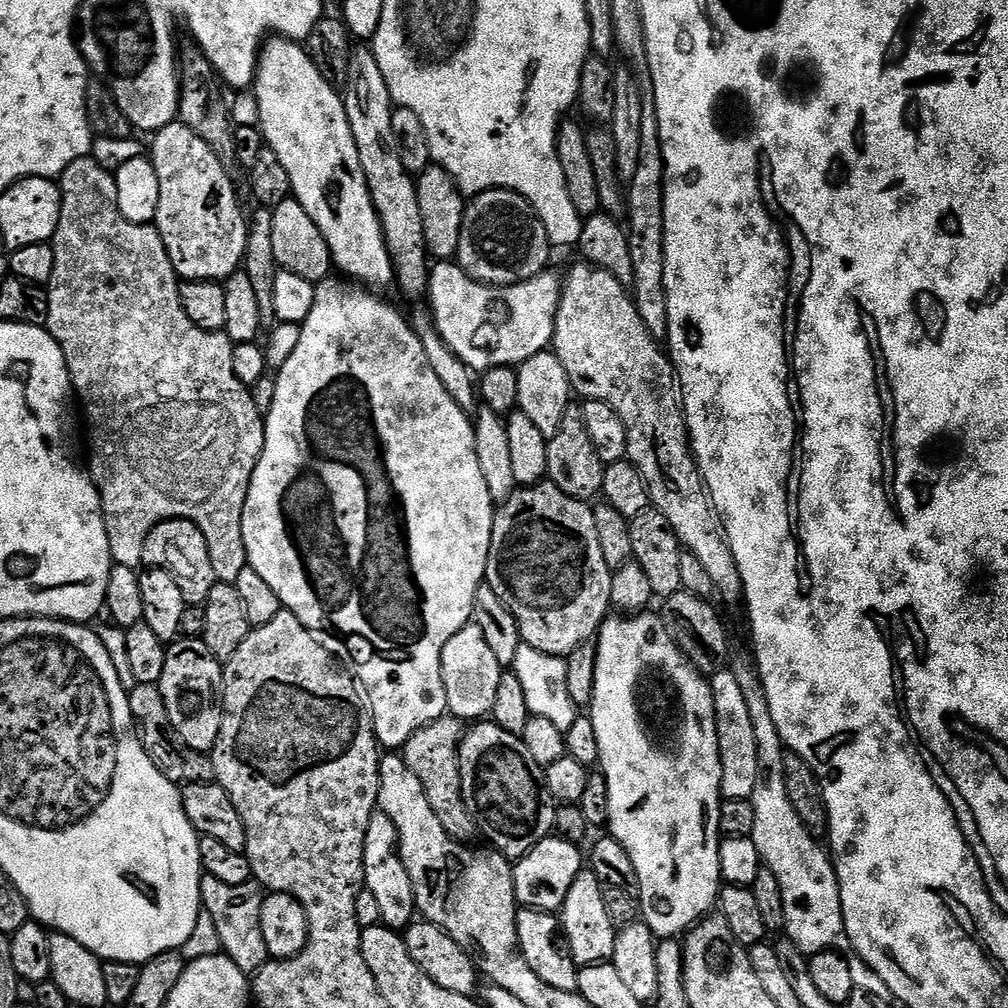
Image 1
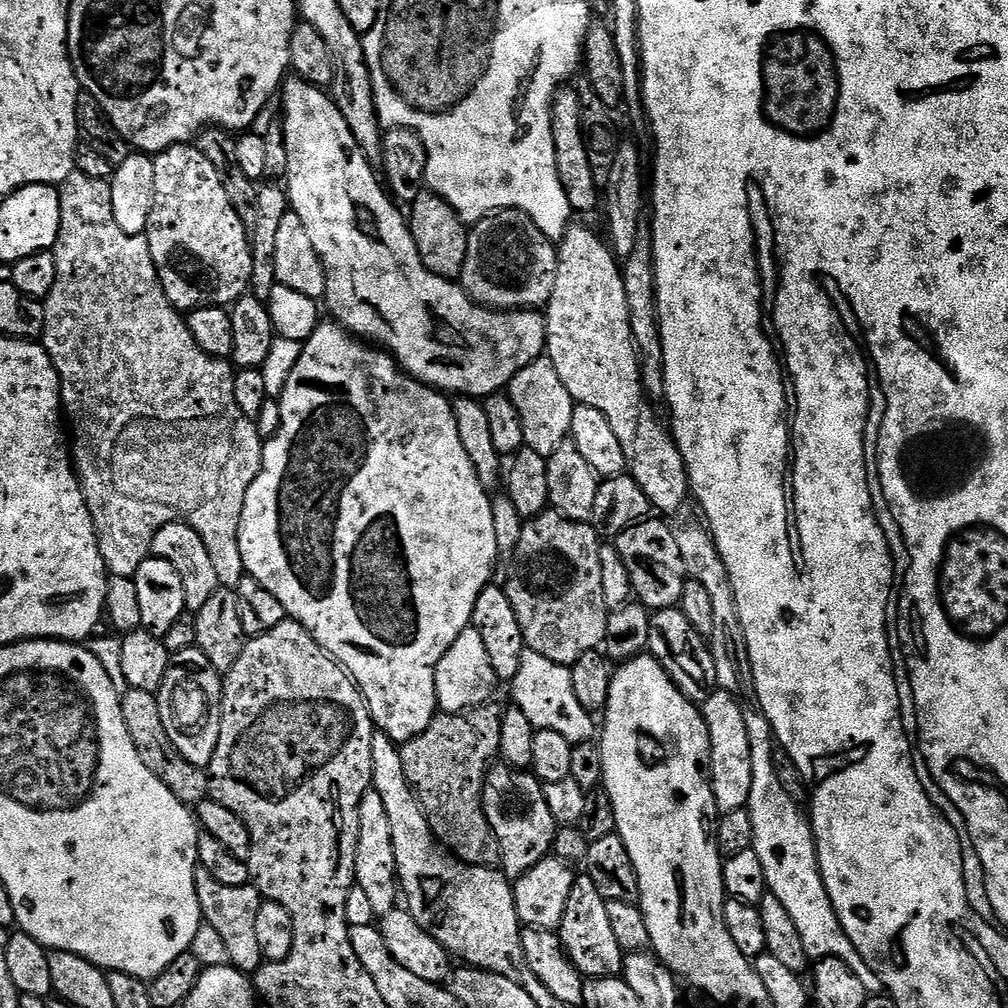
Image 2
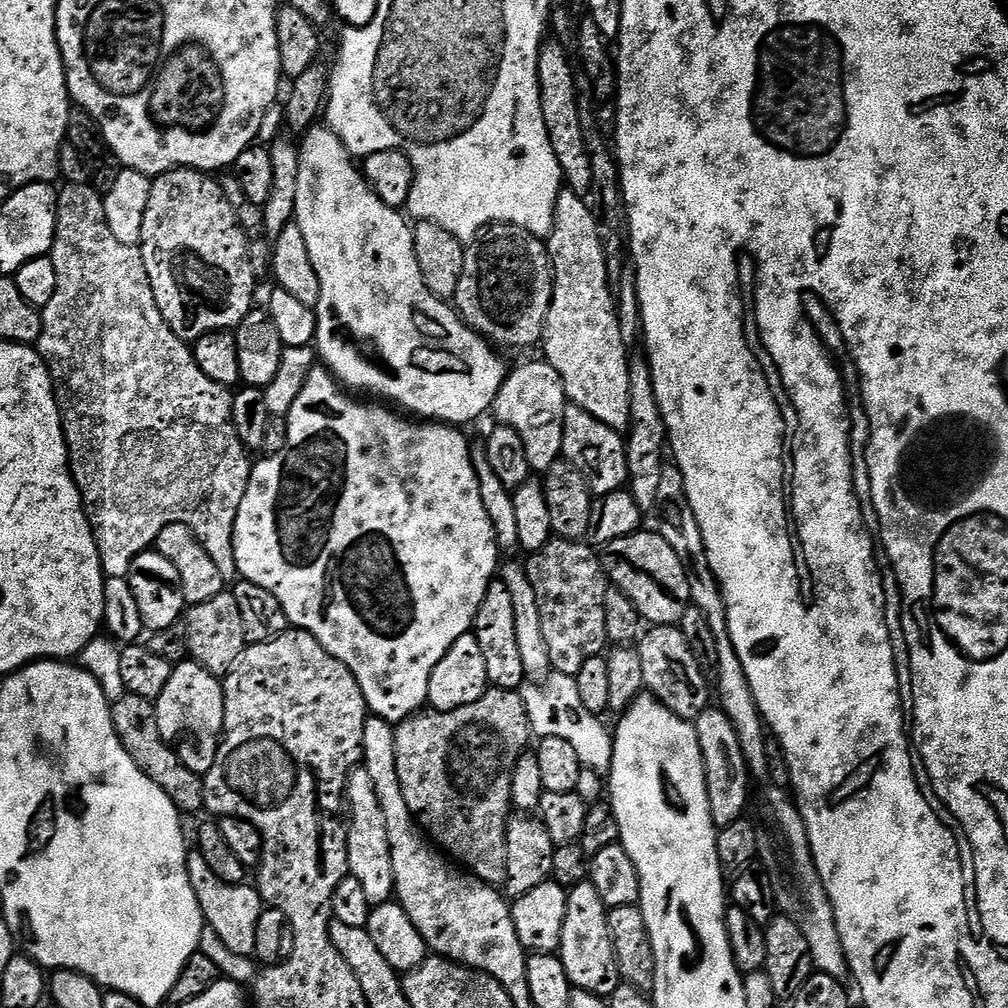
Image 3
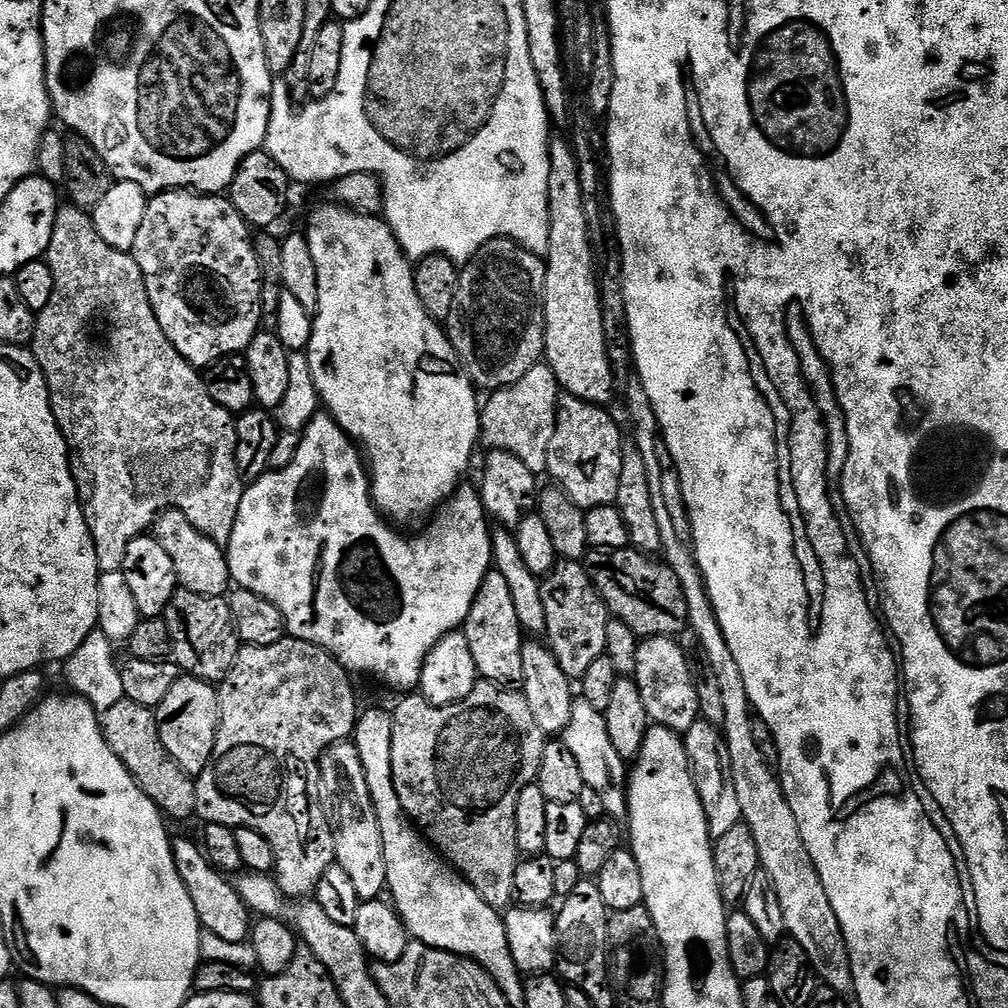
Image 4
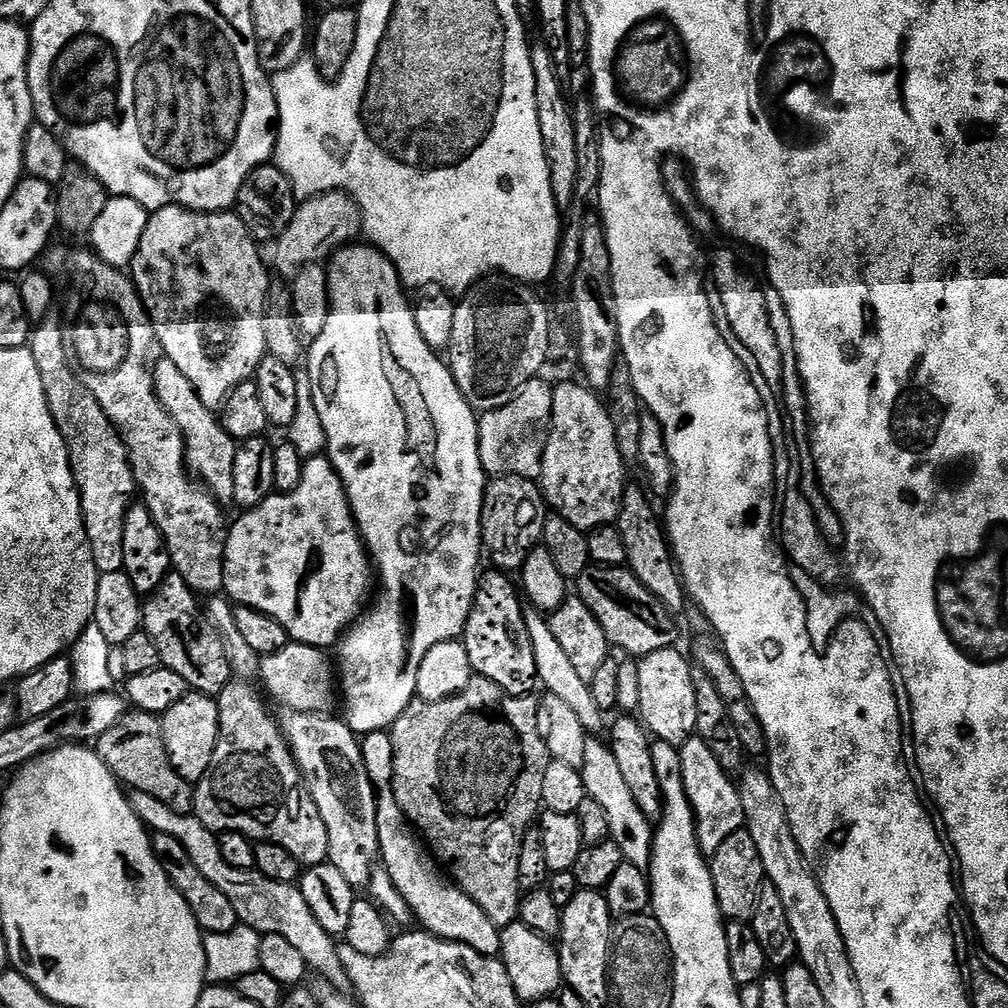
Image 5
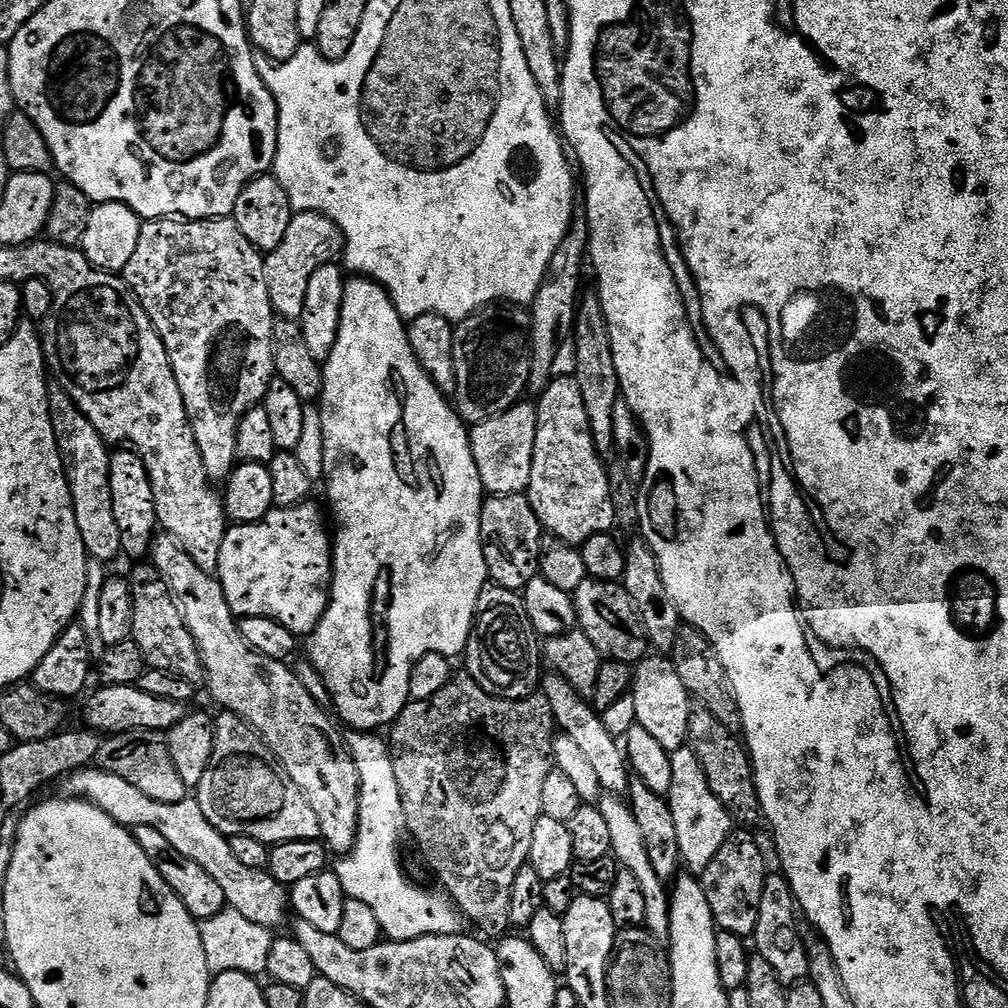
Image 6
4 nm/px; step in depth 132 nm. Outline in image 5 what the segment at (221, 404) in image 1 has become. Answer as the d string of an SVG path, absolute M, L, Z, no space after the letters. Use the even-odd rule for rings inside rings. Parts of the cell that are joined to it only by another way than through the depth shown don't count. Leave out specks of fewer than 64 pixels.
M55 318L39 321L33 327L30 347L34 362L38 362L38 374L42 374L50 414L68 447L68 461L80 490L82 518L96 568L100 573L121 571L124 519L133 503L132 495L138 492L138 476L132 471L128 450L102 406L98 406L98 398L86 390L79 375L70 367L61 321ZM160 358L157 364L155 361L152 368L152 385L156 387L156 396L162 406L168 411L170 418L174 418L178 430L184 435L184 458L187 467L199 477L203 487L207 488L221 505L231 505L234 501L234 458L237 441L233 440L230 434L226 434L217 413L206 407L202 398L198 398L186 374L182 374L182 370L174 366L174 362L167 358Z

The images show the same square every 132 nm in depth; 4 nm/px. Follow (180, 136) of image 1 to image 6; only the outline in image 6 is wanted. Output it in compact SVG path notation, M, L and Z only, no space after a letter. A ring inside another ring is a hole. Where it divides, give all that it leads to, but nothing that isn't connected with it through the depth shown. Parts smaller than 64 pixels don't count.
M183 218L150 220L141 223L138 246L134 246L134 254L130 257L127 266L124 267L122 275L133 294L136 295L137 302L146 310L150 322L155 326L157 334L160 335L162 342L166 346L170 366L174 370L178 390L182 390L182 398L186 402L186 414L192 423L194 438L198 442L198 450L202 454L202 462L206 466L208 479L213 482L227 481L232 474L232 469L238 463L236 454L238 426L242 422L244 415L263 401L270 382L276 376L274 341L272 339L274 313L270 302L270 290L266 286L264 256L248 241L246 234L242 234L242 230L238 230L235 220L231 218L221 218L219 220L185 220Z

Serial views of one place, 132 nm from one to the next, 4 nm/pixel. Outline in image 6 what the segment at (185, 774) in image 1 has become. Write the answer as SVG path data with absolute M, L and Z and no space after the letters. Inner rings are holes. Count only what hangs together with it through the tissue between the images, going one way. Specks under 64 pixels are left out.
M118 732L109 735L101 743L94 764L103 772L118 774L118 778L142 790L142 794L154 798L154 802L173 804L189 799L190 789L174 767L174 758L170 758L170 746L163 732Z

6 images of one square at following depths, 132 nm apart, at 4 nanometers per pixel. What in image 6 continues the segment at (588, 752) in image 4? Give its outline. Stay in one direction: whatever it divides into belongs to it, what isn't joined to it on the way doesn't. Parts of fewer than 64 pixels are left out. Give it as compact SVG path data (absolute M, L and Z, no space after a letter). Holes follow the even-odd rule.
M605 794L600 797L598 806L602 810L602 819L608 824L607 832L610 834L612 856L615 857L619 867L630 870L630 874L634 874L634 878L638 878L638 883L642 886L642 894L646 902L646 918L643 927L654 933L657 940L667 941L670 930L670 892L666 887L666 881L658 878L658 874L654 874L654 866L646 855L646 842L642 842L642 829L638 827L631 808L621 797Z

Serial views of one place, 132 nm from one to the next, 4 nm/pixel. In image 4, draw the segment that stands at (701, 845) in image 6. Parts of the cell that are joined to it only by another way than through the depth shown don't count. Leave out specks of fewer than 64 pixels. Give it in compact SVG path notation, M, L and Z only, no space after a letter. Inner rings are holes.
M698 719L694 722L694 726L690 726L688 732L683 733L682 739L692 767L698 798L706 814L708 832L715 841L742 820L742 806L738 803L738 793L734 791L734 778L730 774L730 754L724 741L724 733L709 720Z

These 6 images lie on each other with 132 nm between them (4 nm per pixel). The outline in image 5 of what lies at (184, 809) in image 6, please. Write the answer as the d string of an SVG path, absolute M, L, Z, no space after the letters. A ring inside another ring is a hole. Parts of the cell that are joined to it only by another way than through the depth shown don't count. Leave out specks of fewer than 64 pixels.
M132 792L130 799L132 809L145 828L153 833L170 834L178 838L182 846L186 846L186 854L190 854L194 866L198 866L198 870L202 870L202 874L206 874L206 878L210 878L210 882L214 882L214 886L218 886L218 890L230 898L230 906L234 906L236 919L243 927L254 928L261 934L282 934L282 938L287 938L302 954L302 958L306 958L309 969L329 980L333 989L344 990L349 987L337 941L329 932L322 930L322 925L318 918L314 918L310 906L306 906L306 898L302 898L296 884L274 882L255 870L234 870L234 866L222 858L222 850L216 841L217 833L207 828L196 815L170 810L166 802L158 802L158 798L151 794Z

